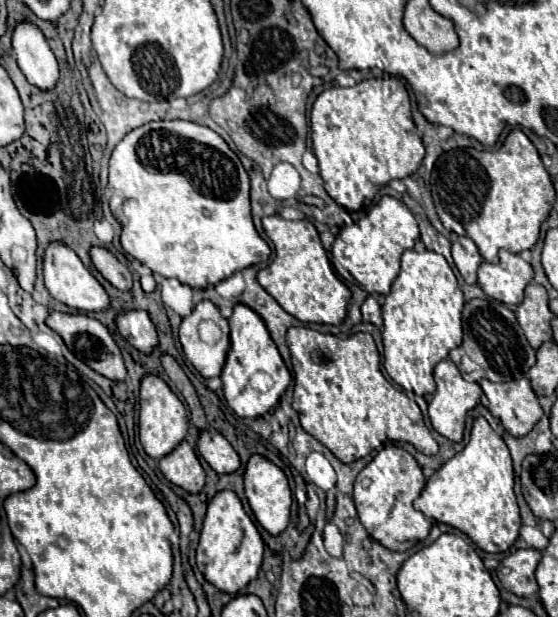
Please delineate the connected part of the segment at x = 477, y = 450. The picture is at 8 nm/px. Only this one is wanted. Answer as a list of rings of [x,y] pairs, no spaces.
[[[477,417],[467,447],[435,471],[413,505],[425,517],[463,531],[479,549],[505,553],[517,541],[521,529],[513,485],[513,461],[505,441],[491,429],[485,417]]]

